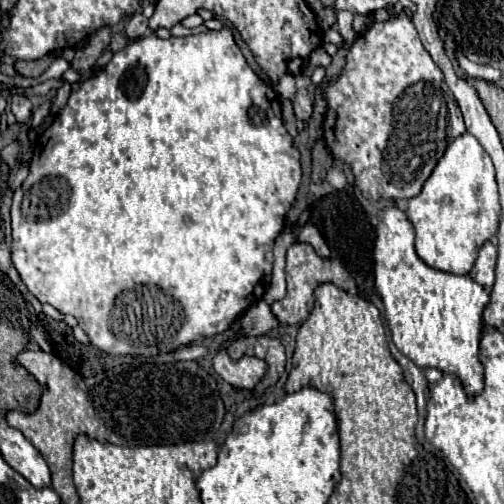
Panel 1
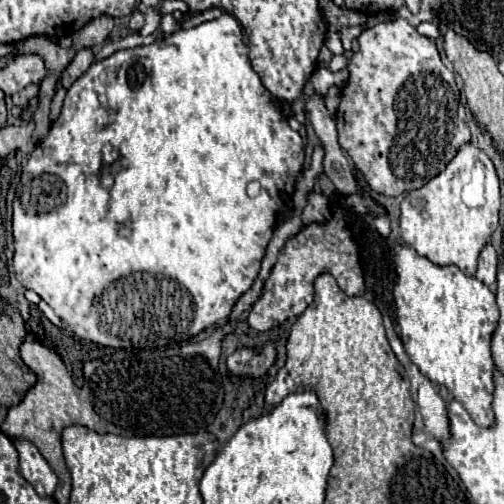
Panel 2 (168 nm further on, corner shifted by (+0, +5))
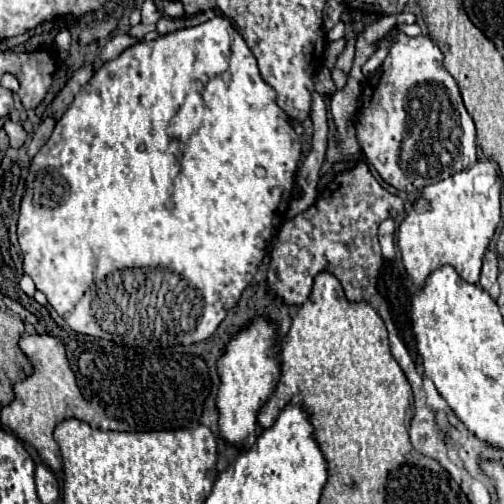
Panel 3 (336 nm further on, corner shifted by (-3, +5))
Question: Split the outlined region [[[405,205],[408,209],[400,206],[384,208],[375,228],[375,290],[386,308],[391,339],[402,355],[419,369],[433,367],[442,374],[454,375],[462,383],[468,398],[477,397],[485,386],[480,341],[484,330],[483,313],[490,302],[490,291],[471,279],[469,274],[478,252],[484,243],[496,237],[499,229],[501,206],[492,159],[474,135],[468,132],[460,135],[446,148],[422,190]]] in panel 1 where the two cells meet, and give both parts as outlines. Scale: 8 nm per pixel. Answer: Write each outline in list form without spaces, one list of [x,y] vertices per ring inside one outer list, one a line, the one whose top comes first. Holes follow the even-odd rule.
[[[468,132],[460,135],[446,148],[422,190],[407,200],[405,205],[408,205],[408,209],[404,207],[404,212],[414,229],[415,251],[418,257],[434,269],[456,275],[469,275],[478,258],[478,252],[484,243],[496,237],[499,229],[501,206],[492,159],[474,135]]]
[[[388,206],[380,212],[379,224],[375,228],[373,259],[376,294],[386,308],[385,317],[397,349],[421,370],[433,367],[442,374],[454,375],[462,383],[468,398],[482,394],[485,370],[480,362],[480,341],[484,330],[483,313],[490,302],[490,291],[469,275],[447,273],[426,265],[415,251],[414,229],[400,206]]]

